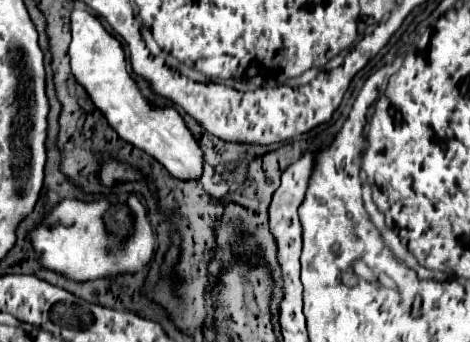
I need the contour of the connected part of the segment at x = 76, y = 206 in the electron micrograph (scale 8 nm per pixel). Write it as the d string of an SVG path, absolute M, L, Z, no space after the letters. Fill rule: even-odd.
M136 195L128 197L128 207L134 213L134 233L126 243L118 243L104 229L102 215L108 209L106 199L98 199L94 203L82 203L78 199L64 199L46 219L30 233L32 245L36 249L38 261L56 273L62 273L68 279L76 281L92 281L116 273L134 273L148 265L154 253L154 233L146 217L146 209L136 199Z

